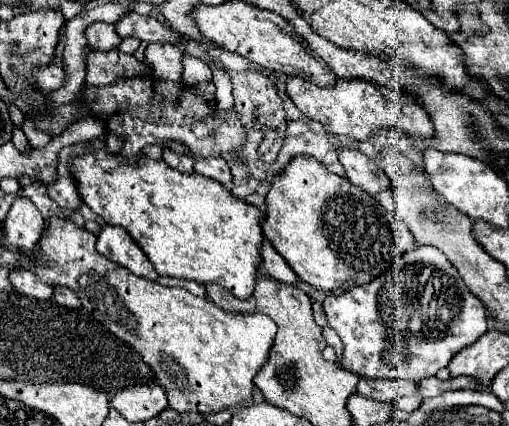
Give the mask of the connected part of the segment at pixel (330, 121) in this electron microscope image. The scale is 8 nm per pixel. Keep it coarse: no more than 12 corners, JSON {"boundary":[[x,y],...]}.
{"boundary":[[287,78],[325,132],[365,142],[383,128],[431,138],[423,106],[367,80]]}

